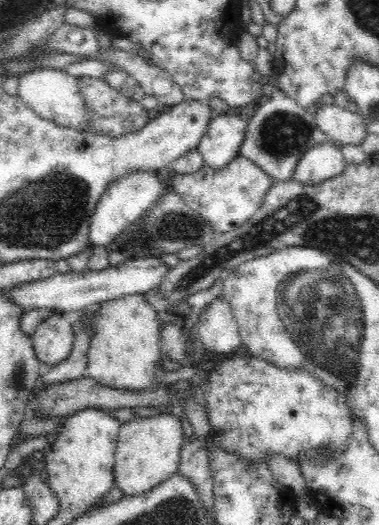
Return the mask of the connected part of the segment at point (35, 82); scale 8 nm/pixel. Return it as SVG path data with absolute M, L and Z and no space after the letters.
M37 68L18 77L17 95L40 118L51 120L63 127L87 130L87 112L77 88L77 77L65 70Z

